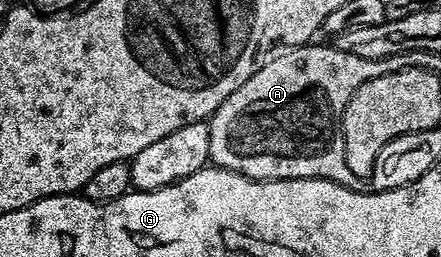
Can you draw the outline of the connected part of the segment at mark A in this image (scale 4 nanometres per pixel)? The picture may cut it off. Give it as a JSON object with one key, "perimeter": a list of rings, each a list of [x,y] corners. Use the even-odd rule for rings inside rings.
{"perimeter":[[[309,42],[298,48],[289,48],[261,64],[255,74],[207,121],[210,130],[209,161],[217,168],[241,172],[251,180],[333,180],[347,188],[356,188],[357,178],[346,166],[343,148],[341,120],[344,107],[350,102],[352,92],[374,76],[390,74],[403,68],[414,68],[418,64],[417,53],[403,52],[390,58],[357,58],[346,54],[327,43]]]}

